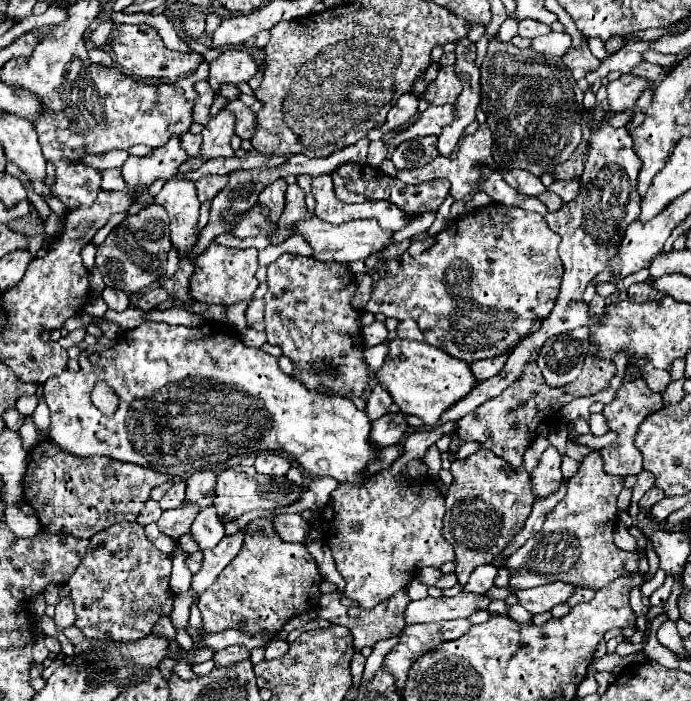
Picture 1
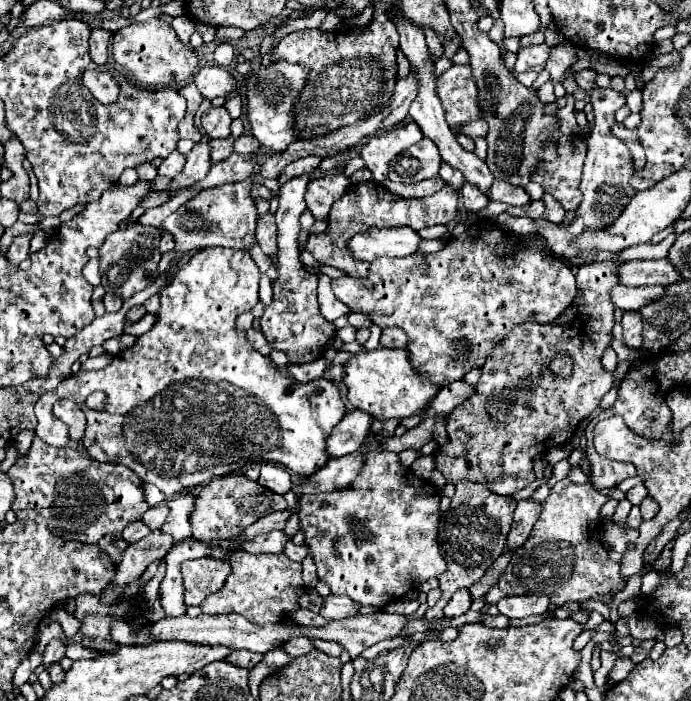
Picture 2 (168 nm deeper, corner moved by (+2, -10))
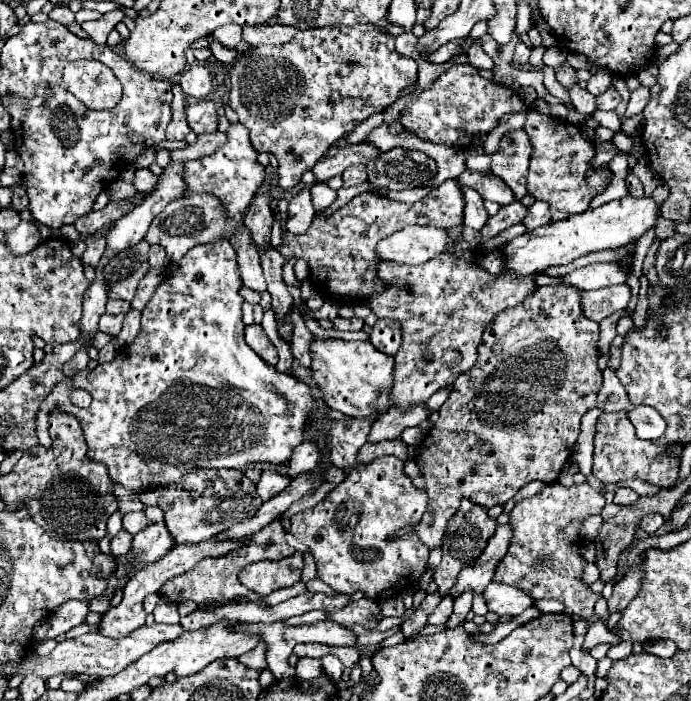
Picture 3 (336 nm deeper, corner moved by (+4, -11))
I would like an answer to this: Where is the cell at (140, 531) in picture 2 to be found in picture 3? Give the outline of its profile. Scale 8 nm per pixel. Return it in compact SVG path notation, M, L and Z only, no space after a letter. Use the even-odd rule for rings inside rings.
M120 531L120 533L110 541L110 551L112 551L112 555L120 557L120 555L128 553L128 551L130 551L130 543L132 543L132 539L134 539L134 537L132 537L130 533Z

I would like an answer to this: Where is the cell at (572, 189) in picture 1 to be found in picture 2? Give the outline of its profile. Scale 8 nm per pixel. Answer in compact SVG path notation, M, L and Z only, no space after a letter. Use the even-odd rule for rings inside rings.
M544 194L544 196L542 196L542 202L546 204L544 218L546 218L548 222L562 222L562 218L566 216L566 210L560 206L560 202L558 202L552 194Z

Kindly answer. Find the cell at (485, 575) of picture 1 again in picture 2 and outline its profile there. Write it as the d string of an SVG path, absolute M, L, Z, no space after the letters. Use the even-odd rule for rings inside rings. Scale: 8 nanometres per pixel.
M460 588L448 602L448 606L444 608L446 618L454 618L454 616L462 616L466 610L470 610L472 606L472 598L470 598L470 590L468 588Z

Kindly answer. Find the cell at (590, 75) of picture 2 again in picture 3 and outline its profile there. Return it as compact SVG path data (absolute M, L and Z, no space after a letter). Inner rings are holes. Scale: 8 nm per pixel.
M564 63L558 71L556 71L556 79L558 79L558 83L560 85L564 85L564 87L570 87L572 83L576 83L576 71L568 65L568 63Z

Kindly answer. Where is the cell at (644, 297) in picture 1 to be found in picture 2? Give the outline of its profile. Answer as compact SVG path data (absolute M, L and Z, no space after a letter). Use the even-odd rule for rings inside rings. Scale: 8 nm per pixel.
M622 312L624 342L628 348L642 348L642 328L644 318L640 312Z

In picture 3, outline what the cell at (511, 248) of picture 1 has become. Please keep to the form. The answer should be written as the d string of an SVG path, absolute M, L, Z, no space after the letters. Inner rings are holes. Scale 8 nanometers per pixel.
M452 253L436 255L430 263L418 267L402 267L400 263L382 261L378 275L390 283L382 295L370 299L376 317L396 319L402 323L402 349L394 355L394 385L390 405L408 411L422 405L438 389L448 387L458 375L470 371L476 363L476 347L482 327L508 307L516 307L536 291L534 279L506 279L486 273L476 261L458 261ZM398 283L410 283L410 291L402 291Z

